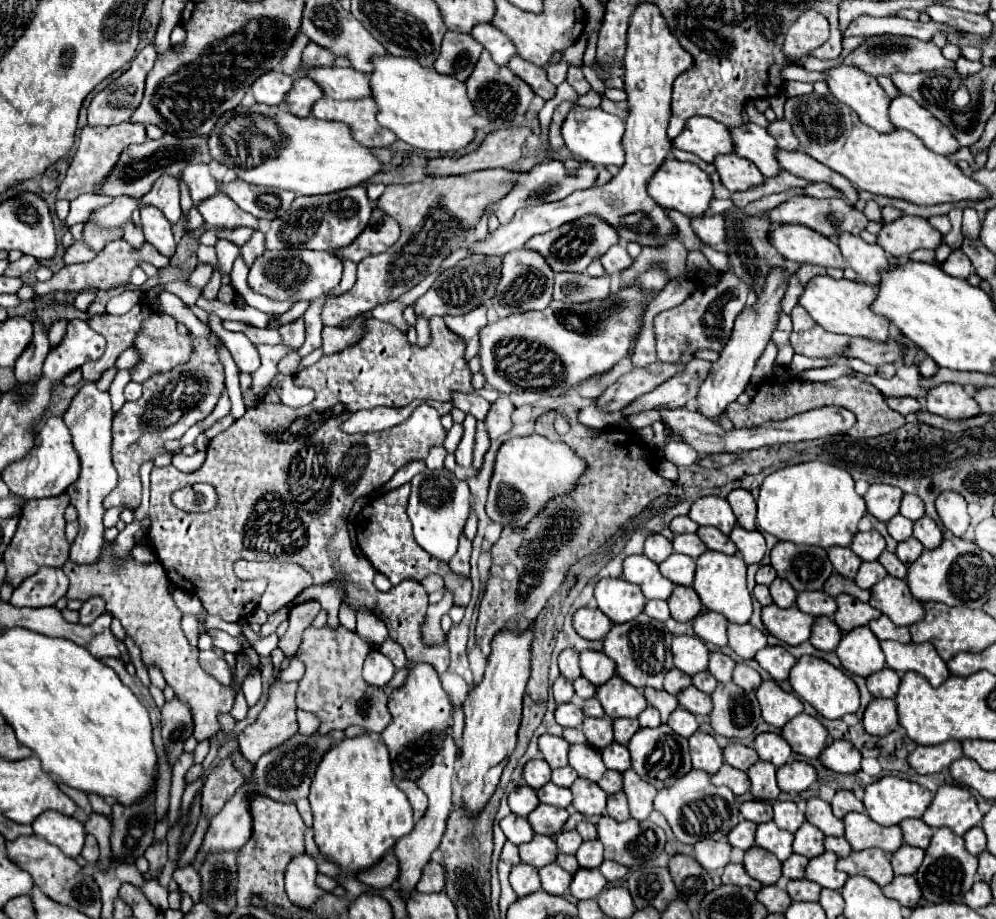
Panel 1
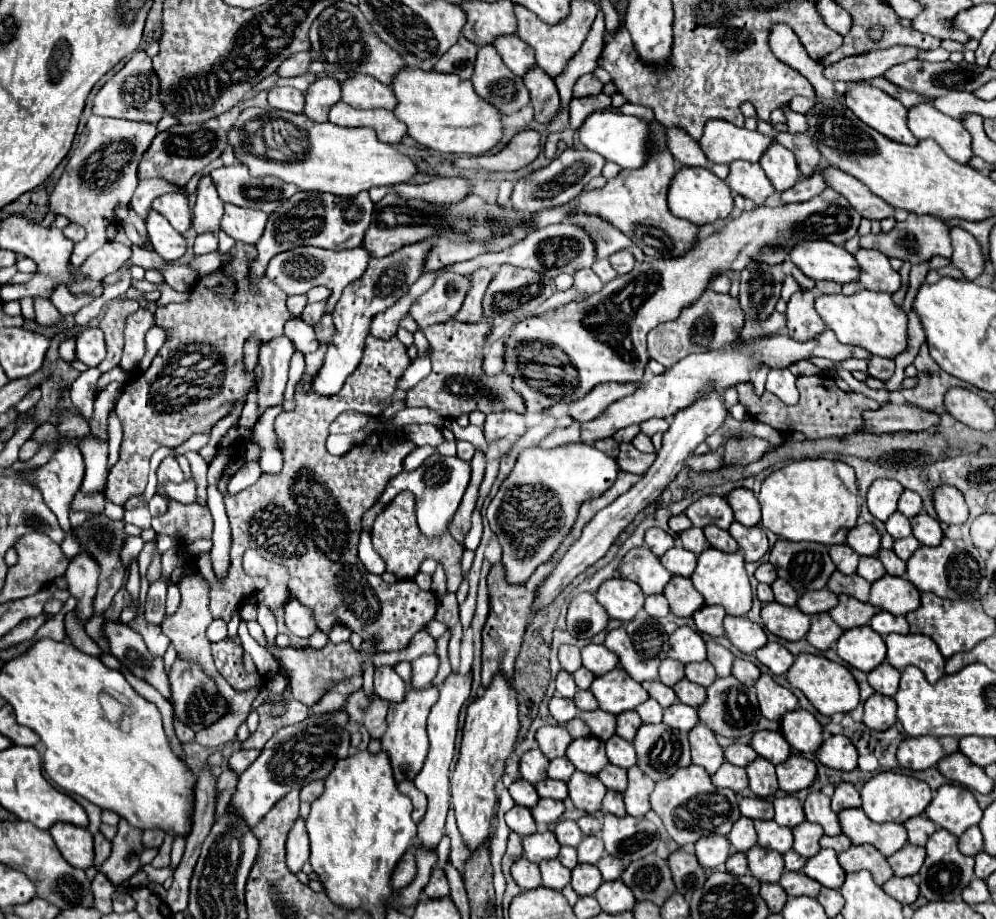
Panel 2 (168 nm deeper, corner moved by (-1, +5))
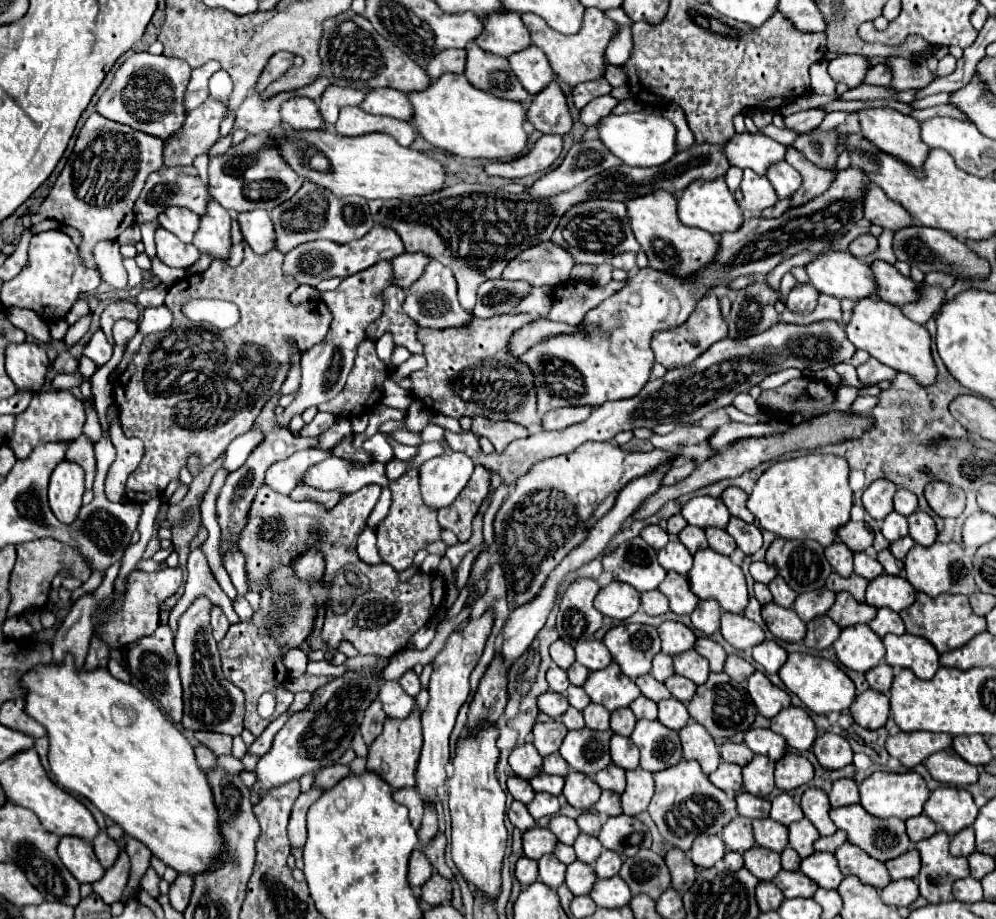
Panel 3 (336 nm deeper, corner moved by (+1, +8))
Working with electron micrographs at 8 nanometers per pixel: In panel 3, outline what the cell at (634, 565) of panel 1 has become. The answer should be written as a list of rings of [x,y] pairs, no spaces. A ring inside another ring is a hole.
[[[641,536],[617,546],[611,554],[603,556],[603,568],[613,580],[627,582],[639,592],[655,590],[667,576],[657,564],[657,552],[641,540]]]

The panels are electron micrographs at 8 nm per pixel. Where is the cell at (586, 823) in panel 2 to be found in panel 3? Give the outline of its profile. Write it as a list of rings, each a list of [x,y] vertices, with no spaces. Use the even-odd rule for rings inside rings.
[[[583,812],[579,818],[577,818],[577,824],[581,828],[581,832],[589,834],[589,836],[597,836],[599,830],[601,830],[601,818],[593,812]]]

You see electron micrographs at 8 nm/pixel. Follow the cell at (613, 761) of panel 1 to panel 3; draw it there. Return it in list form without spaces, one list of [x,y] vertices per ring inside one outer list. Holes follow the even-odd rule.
[[[611,736],[611,760],[623,770],[633,770],[639,766],[639,748],[625,736]]]

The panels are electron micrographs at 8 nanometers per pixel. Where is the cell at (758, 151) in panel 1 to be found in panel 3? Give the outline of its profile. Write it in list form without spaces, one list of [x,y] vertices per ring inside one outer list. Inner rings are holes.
[[[779,160],[779,164],[771,164],[771,168],[767,168],[765,176],[771,182],[771,186],[775,188],[779,198],[793,196],[793,192],[801,186],[799,172],[795,168],[791,168],[791,164],[787,164],[785,160]]]

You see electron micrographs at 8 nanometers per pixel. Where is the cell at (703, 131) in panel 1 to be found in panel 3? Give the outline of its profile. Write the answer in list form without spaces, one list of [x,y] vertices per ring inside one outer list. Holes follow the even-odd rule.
[[[743,132],[735,134],[727,144],[723,144],[723,152],[731,166],[751,168],[753,172],[763,176],[771,162],[783,160],[785,146],[761,132]]]

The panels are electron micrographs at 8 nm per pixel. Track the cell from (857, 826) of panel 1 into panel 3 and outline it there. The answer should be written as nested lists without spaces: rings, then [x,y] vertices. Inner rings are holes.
[[[853,804],[853,806],[841,806],[841,808],[835,808],[831,810],[831,820],[835,822],[837,828],[845,830],[847,836],[849,836],[849,842],[863,848],[867,854],[875,856],[877,860],[881,862],[887,862],[895,856],[901,856],[903,852],[907,852],[913,844],[911,840],[907,838],[905,834],[905,822],[899,820],[899,818],[875,818],[875,816],[869,816],[861,804]]]

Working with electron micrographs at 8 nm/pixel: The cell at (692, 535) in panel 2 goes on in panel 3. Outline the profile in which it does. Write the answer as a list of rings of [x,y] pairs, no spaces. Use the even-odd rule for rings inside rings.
[[[687,526],[683,528],[683,532],[679,534],[679,540],[685,544],[685,548],[689,548],[691,554],[695,554],[697,550],[703,550],[707,548],[707,538],[705,538],[705,532],[697,526]]]

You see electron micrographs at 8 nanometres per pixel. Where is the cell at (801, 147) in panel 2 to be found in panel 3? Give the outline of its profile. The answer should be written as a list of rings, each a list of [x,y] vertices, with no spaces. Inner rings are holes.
[[[787,146],[785,160],[795,170],[799,170],[799,174],[803,178],[799,192],[795,192],[795,196],[791,196],[791,206],[805,204],[807,200],[823,194],[829,188],[829,184],[833,180],[833,172],[829,172],[825,168],[815,168],[815,164],[811,164],[809,160],[803,160],[803,156],[799,156],[799,152],[795,152],[793,146]]]

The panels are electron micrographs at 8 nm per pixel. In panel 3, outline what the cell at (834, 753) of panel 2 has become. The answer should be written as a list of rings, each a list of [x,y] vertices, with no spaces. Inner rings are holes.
[[[823,734],[813,744],[813,754],[817,756],[819,764],[829,770],[839,770],[853,760],[853,750],[849,742],[839,734]]]

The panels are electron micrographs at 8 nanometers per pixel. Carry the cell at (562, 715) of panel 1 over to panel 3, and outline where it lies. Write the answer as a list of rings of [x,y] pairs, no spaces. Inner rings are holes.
[[[545,692],[537,698],[537,706],[543,714],[551,716],[551,718],[559,718],[563,712],[567,712],[569,708],[569,702],[563,694],[555,694],[555,692]]]

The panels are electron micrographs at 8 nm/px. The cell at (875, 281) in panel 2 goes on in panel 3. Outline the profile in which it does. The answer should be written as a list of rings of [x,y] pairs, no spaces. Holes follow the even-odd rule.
[[[877,260],[875,264],[871,264],[871,272],[875,276],[877,296],[881,300],[897,304],[897,306],[905,306],[919,298],[921,286],[915,284],[911,278],[905,278],[903,274],[899,274],[895,266],[883,260]]]

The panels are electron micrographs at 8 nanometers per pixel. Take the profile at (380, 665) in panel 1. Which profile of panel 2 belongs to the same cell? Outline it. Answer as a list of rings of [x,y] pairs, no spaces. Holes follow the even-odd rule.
[[[381,667],[375,671],[375,693],[379,699],[399,703],[401,699],[405,699],[407,687],[405,681],[391,667]]]

